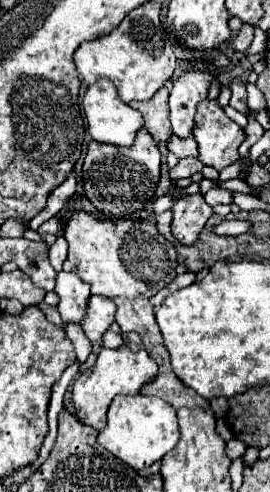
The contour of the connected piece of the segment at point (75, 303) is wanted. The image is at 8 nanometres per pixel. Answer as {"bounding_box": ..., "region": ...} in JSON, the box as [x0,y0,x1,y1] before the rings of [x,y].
{"bounding_box":[56,271,92,323],"region":[[[60,271],[56,275],[56,293],[60,297],[58,311],[64,323],[80,323],[82,313],[86,313],[86,301],[92,295],[90,285],[86,285],[76,271]]]}

